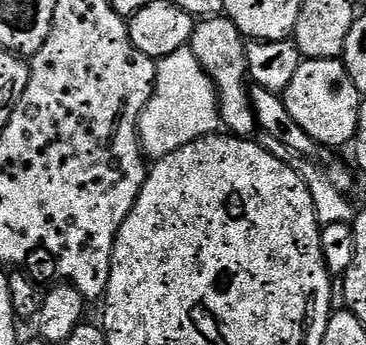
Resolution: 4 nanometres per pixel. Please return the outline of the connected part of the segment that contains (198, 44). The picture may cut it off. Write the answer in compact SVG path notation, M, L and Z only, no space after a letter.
M206 16L194 27L194 35L190 37L189 48L203 66L206 75L214 81L214 89L218 91L220 101L220 122L227 126L231 135L249 139L253 130L256 130L256 117L254 107L250 105L250 92L248 89L248 73L246 71L247 39L238 31L236 24L229 16Z

